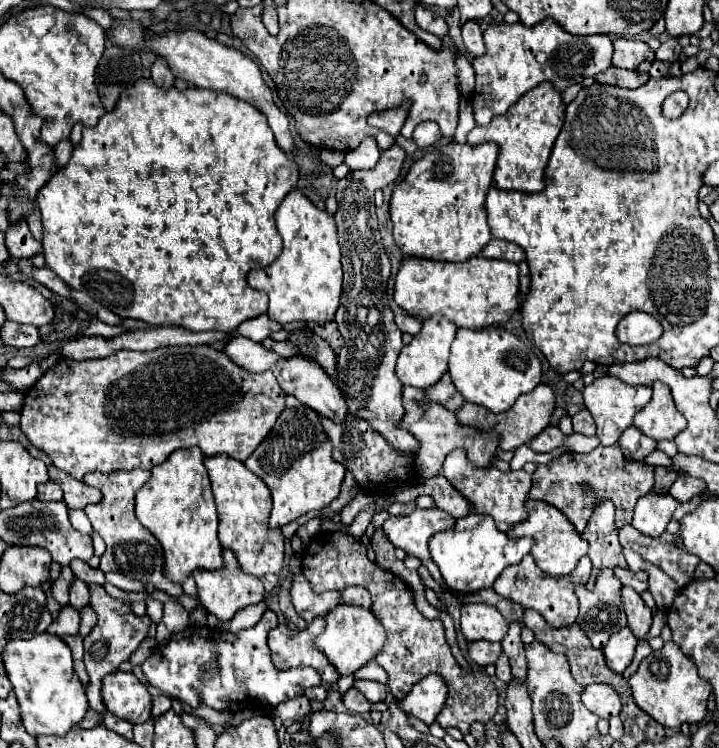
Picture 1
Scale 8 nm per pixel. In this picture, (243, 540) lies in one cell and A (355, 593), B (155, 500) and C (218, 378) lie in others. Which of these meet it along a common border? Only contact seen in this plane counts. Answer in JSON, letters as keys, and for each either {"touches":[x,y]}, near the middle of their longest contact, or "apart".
{"A":"apart","B":{"touches":[214,502]},"C":{"touches":[227,455]}}

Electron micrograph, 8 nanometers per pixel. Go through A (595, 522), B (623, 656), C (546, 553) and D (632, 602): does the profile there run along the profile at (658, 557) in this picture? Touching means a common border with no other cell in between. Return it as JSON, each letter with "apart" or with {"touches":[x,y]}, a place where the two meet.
{"A":{"touches":[619,539]},"B":"apart","C":"apart","D":"apart"}

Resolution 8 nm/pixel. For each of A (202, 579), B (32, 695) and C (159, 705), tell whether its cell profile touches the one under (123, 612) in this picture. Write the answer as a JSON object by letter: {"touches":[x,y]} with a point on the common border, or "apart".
{"A":"apart","B":{"touches":[86,696]},"C":"apart"}

